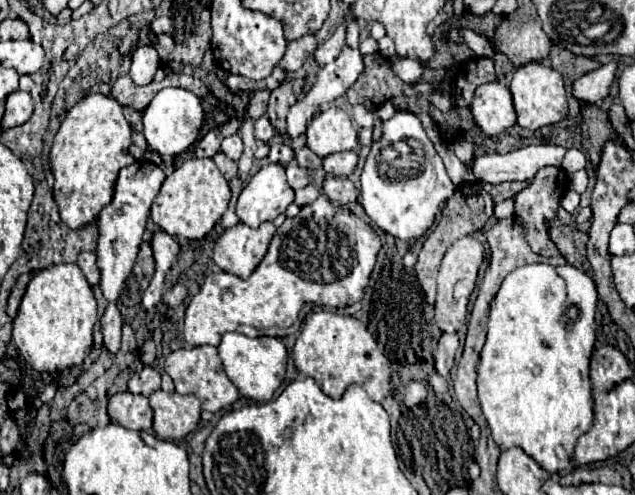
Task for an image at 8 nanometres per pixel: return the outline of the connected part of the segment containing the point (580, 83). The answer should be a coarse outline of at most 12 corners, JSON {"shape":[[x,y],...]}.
{"shape":[[617,62],[581,76],[573,96],[587,104],[599,102],[615,78]]}

